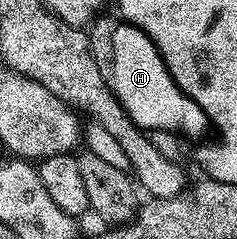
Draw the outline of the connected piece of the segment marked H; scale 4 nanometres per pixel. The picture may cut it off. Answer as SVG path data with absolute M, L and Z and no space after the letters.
M118 24L110 36L108 79L114 96L120 102L120 106L124 106L128 118L132 118L137 128L149 130L151 133L179 132L182 136L204 135L206 128L208 129L204 110L200 110L200 106L191 96L178 89L152 38L148 38L148 34L144 34L144 30L140 30L135 24Z

